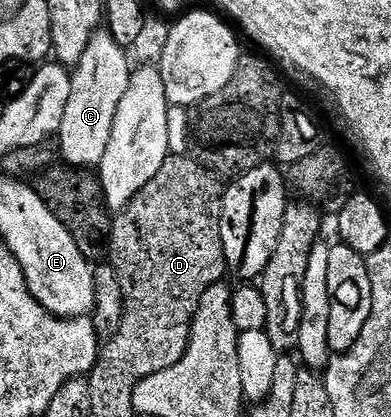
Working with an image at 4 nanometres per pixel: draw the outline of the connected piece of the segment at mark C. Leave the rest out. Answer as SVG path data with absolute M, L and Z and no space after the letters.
M100 28L89 40L85 56L73 68L69 104L65 104L65 116L57 135L57 145L62 161L76 168L95 168L109 148L109 136L113 132L113 120L121 96L129 88L133 65L127 59L128 51L106 30Z

